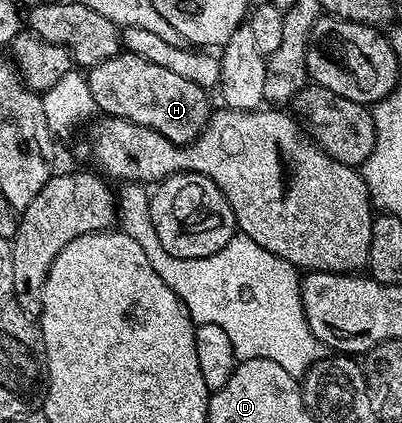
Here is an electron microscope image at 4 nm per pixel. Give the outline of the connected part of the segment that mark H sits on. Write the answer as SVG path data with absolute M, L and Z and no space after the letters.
M120 51L115 57L90 66L85 73L87 86L95 100L95 108L108 117L120 117L165 135L175 145L187 145L194 141L207 126L213 106L208 90L197 83L181 79L181 75L157 67L149 59Z

